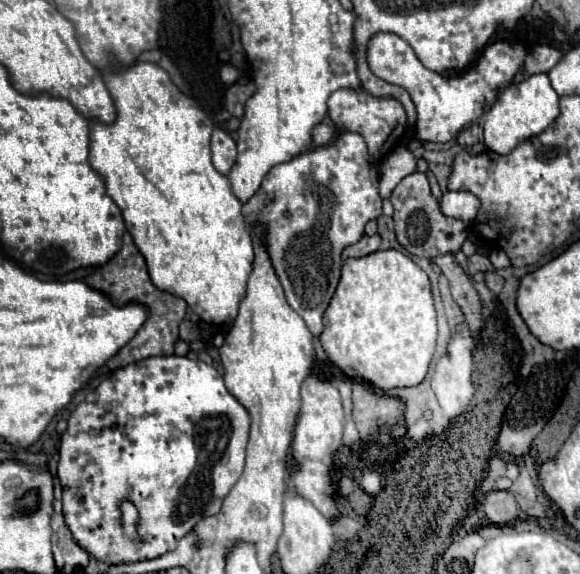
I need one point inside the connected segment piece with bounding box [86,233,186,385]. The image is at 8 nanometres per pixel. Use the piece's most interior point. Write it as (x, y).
(124, 278)

